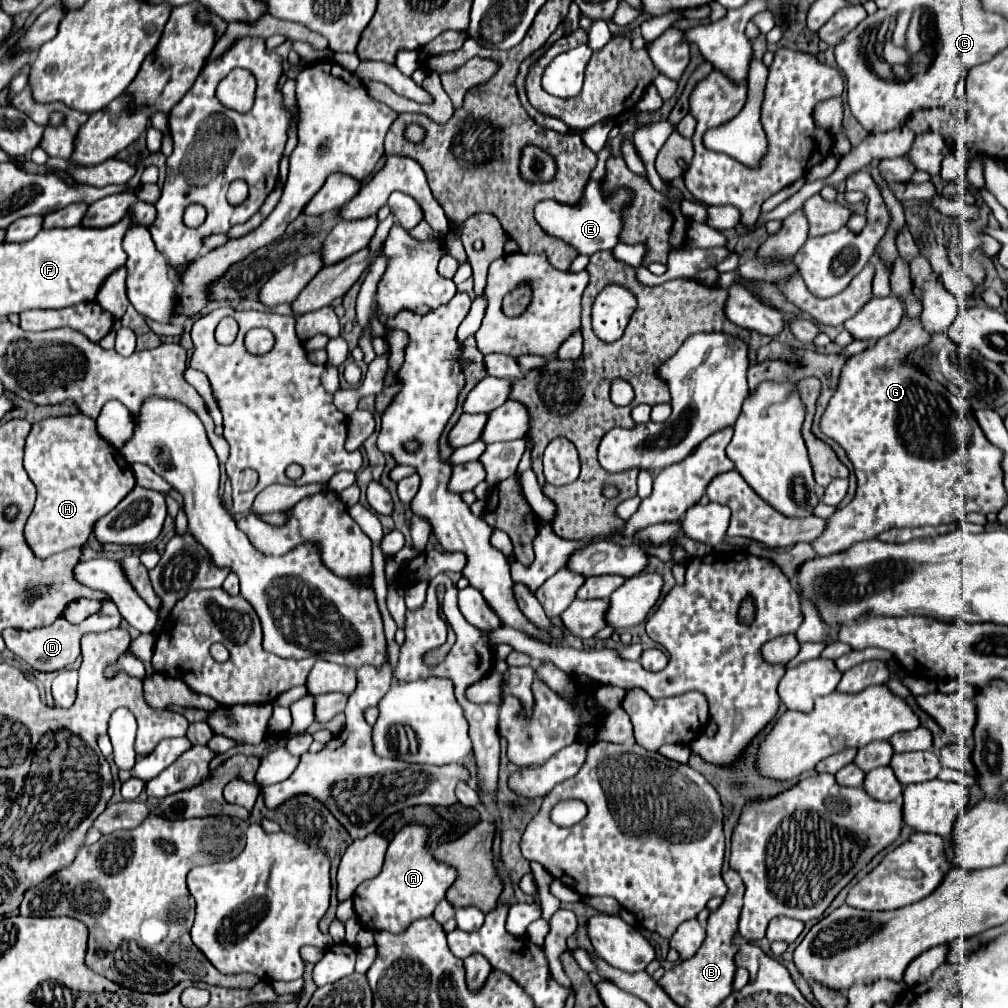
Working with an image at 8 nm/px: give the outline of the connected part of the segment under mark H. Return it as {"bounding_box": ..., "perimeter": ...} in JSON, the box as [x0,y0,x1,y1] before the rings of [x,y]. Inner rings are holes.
{"bounding_box":[23,415,135,559],"perimeter":[[[87,415],[49,417],[32,425],[25,442],[23,462],[27,475],[37,485],[37,503],[27,521],[25,537],[39,559],[47,559],[49,555],[69,547],[85,545],[93,533],[93,523],[97,523],[101,515],[107,515],[111,509],[115,509],[119,501],[123,501],[123,497],[135,487],[133,469],[123,461],[119,451],[97,433],[95,421]]]}

